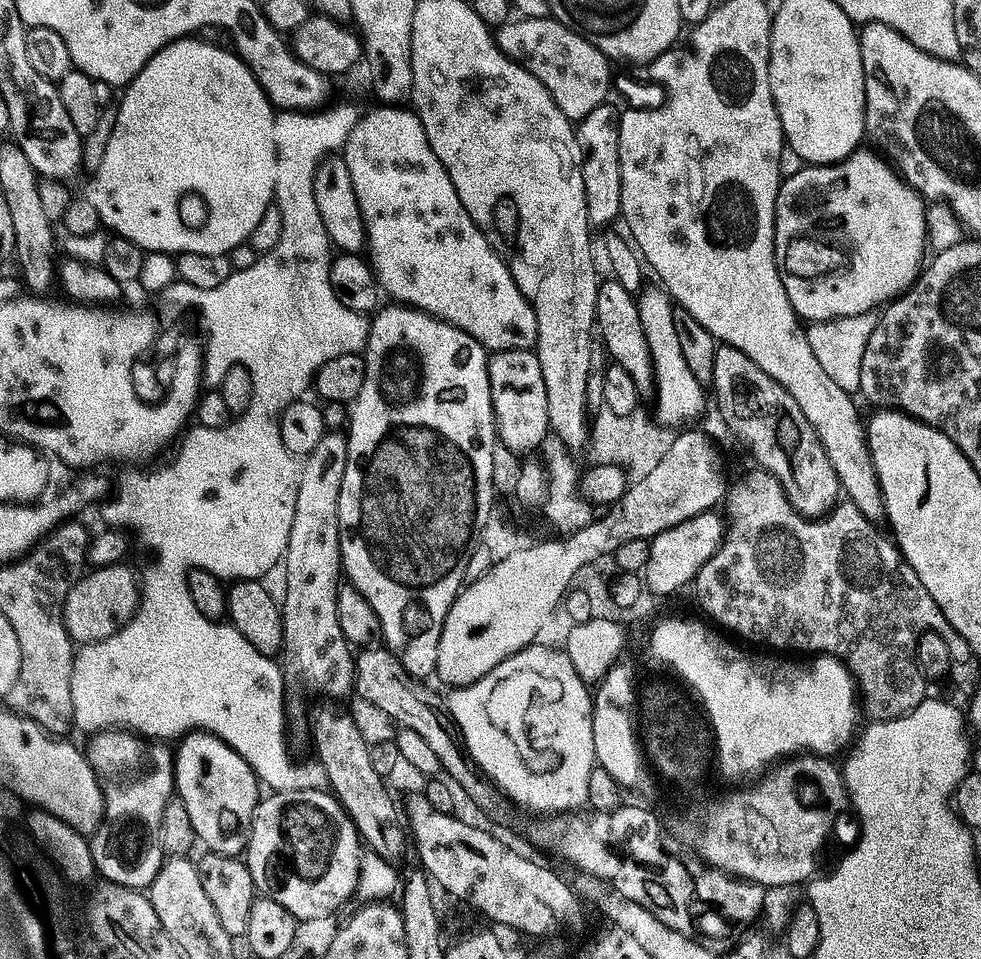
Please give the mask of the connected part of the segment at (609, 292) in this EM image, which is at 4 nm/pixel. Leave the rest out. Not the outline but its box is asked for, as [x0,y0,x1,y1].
[596,278,656,398]

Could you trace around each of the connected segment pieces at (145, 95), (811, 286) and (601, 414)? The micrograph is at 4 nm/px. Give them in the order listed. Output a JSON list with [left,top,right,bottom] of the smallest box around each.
[[94,38,278,256],[776,150,929,322],[588,404,676,483]]

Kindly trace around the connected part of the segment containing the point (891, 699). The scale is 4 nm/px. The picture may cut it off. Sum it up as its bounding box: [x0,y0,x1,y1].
[694,470,950,721]

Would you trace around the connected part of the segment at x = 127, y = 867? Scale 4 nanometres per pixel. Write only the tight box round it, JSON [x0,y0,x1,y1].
[86,730,178,889]

